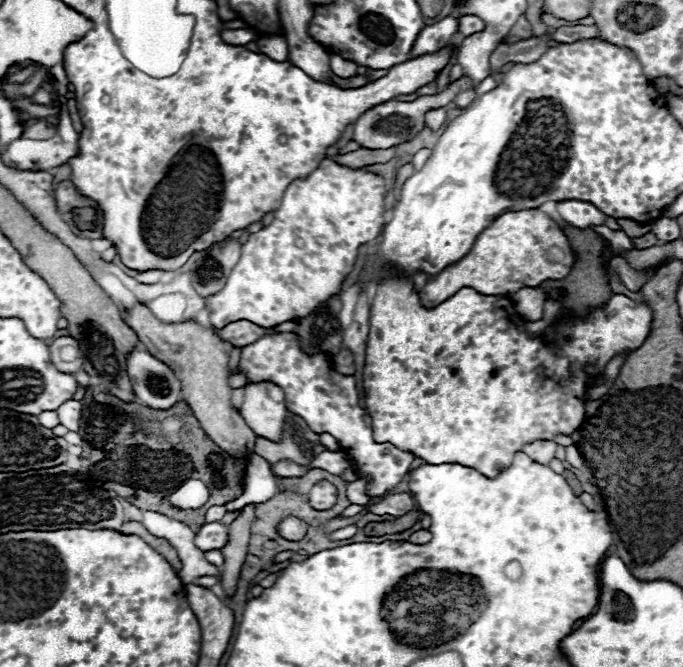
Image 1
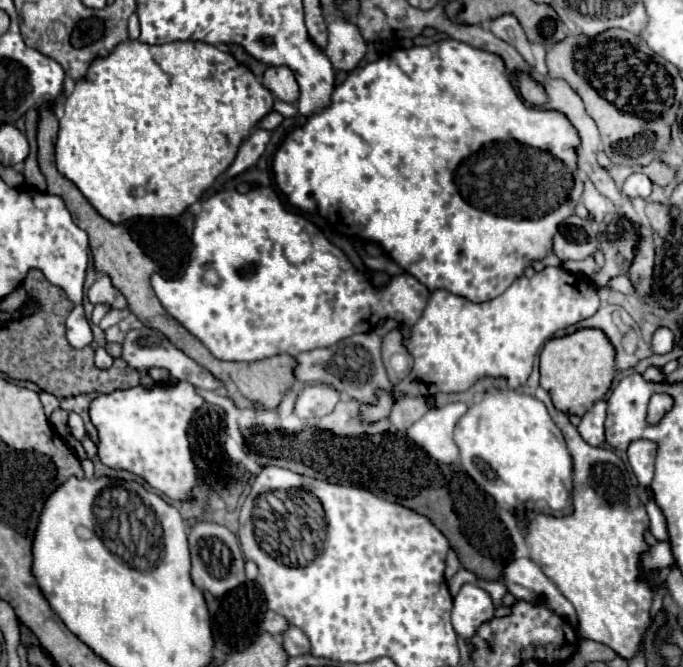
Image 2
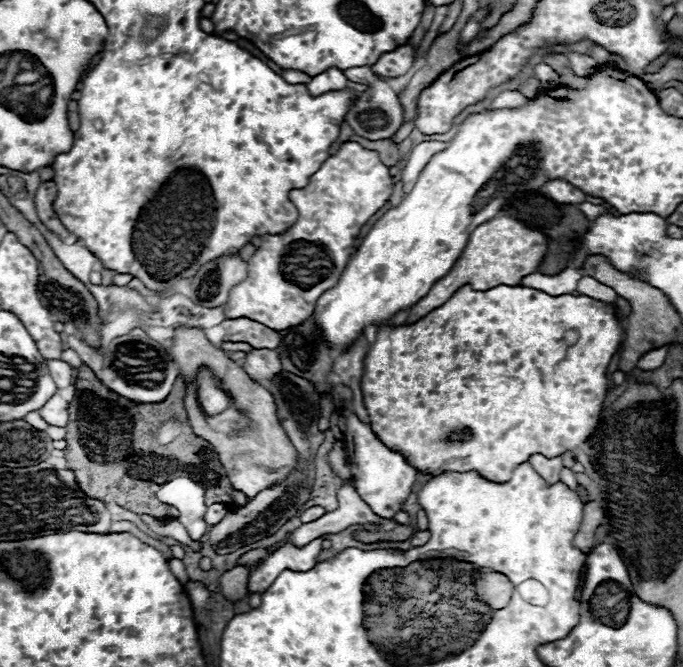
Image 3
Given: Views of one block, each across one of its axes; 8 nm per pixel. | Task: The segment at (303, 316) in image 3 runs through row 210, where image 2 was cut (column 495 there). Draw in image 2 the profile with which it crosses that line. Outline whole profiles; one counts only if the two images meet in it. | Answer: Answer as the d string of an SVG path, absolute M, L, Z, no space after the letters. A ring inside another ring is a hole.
M546 266L542 272L536 272L532 278L520 276L512 282L512 286L504 294L482 304L474 304L462 296L448 294L446 290L434 290L428 296L420 320L410 328L408 338L402 340L404 348L414 358L414 366L410 374L402 382L394 384L390 390L378 390L376 392L378 404L360 404L360 418L368 424L374 424L386 418L394 402L400 400L402 396L434 396L438 392L446 392L446 394L466 392L476 380L484 376L506 376L508 386L518 388L526 384L540 346L546 340L550 340L556 332L566 330L568 326L578 324L580 320L596 314L598 304L600 298L596 284L590 282L586 276L564 270L562 266Z

